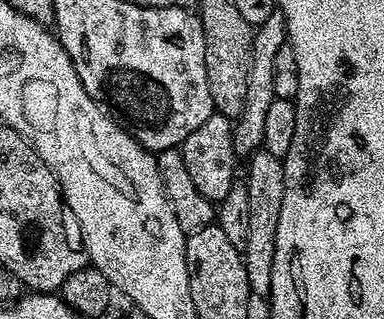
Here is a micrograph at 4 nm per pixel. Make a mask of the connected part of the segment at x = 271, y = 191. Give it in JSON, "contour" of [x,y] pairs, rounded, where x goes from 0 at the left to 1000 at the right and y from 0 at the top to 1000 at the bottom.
{"contour":[[[690,470],[651,480],[638,574],[648,596],[648,746],[638,746],[633,831],[648,897],[667,931],[703,931],[711,884],[711,796],[721,771],[721,696],[732,696],[732,633],[742,621],[742,533],[729,492]]]}

